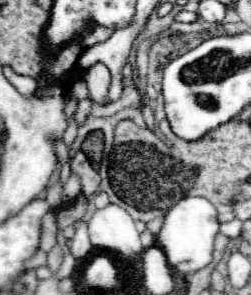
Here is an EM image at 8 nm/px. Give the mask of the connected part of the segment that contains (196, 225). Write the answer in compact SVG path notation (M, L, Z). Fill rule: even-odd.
M200 196L182 198L168 210L164 226L156 236L156 244L166 252L170 266L176 268L176 272L180 272L182 276L186 276L210 264L218 226L220 224L216 220L216 208L206 198L200 198Z

